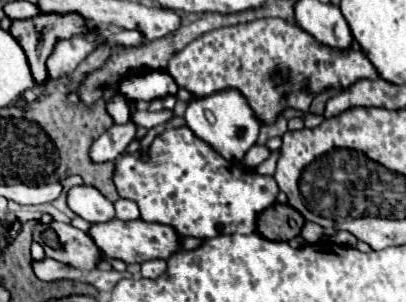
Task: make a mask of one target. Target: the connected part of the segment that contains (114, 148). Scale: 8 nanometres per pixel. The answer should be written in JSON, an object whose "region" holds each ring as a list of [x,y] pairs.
{"region":[[[114,124],[110,126],[94,144],[90,150],[90,158],[94,162],[108,162],[116,160],[126,146],[136,138],[136,124]]]}

